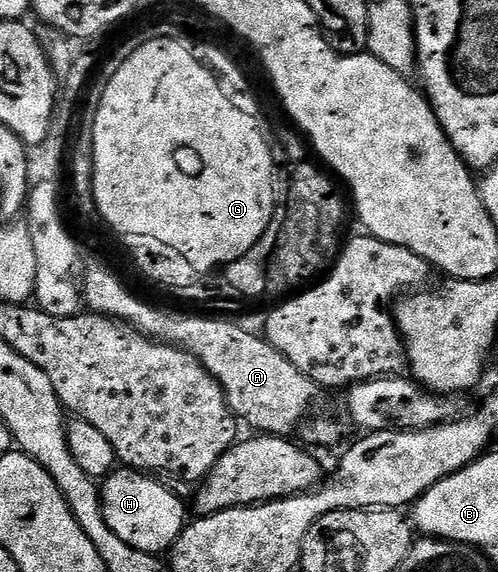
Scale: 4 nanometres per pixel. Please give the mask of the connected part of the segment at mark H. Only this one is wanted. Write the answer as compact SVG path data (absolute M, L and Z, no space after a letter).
M117 467L103 477L100 501L106 518L106 526L110 526L110 530L114 530L114 534L118 534L118 538L122 538L122 542L126 542L126 546L139 552L164 554L171 549L172 543L182 534L186 517L184 517L183 502L166 485L159 484L156 480L159 479L135 468Z

